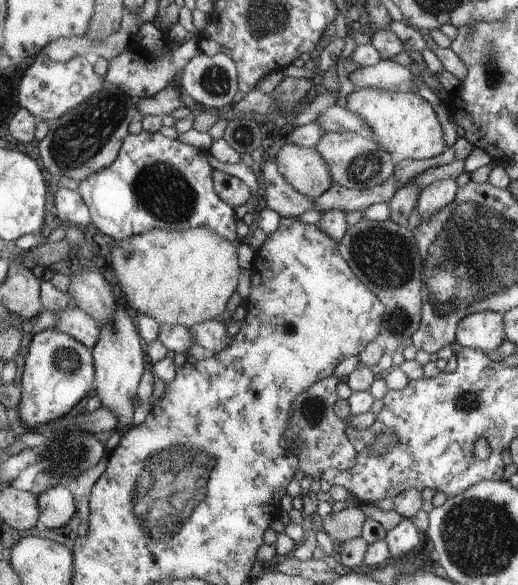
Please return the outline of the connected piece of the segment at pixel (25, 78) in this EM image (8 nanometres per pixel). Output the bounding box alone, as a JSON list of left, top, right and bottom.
[17,51,106,121]

